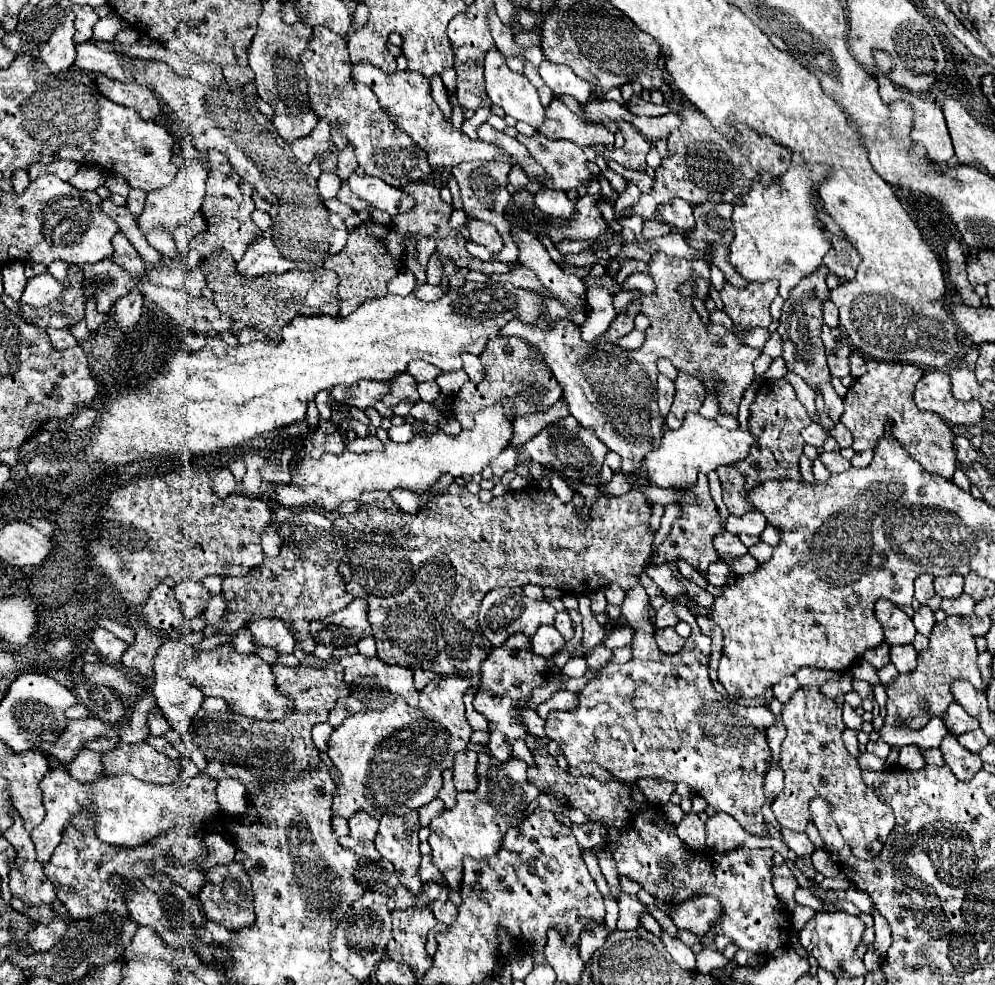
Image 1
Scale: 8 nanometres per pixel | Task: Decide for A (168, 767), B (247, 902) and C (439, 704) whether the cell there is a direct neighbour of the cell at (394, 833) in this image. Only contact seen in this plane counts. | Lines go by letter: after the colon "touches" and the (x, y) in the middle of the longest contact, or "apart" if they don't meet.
A: apart
B: apart
C: touches (399, 815)

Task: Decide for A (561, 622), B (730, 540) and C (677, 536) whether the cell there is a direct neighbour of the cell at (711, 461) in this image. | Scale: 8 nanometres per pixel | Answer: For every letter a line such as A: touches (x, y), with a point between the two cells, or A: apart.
A: apart
B: apart
C: touches (696, 479)

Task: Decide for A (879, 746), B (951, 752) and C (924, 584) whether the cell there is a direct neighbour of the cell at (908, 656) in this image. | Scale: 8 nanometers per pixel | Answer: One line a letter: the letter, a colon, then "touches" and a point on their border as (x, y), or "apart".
A: apart
B: apart
C: apart

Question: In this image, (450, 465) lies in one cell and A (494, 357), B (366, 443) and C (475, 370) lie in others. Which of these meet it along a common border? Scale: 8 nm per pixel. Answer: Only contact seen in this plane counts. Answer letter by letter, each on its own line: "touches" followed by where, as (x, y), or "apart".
A: touches (486, 407)
B: touches (366, 451)
C: apart

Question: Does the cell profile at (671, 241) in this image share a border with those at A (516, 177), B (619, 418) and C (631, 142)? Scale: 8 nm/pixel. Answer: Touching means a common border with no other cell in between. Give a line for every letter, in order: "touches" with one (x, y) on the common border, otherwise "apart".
A: apart
B: touches (681, 256)
C: apart

